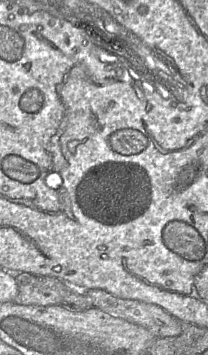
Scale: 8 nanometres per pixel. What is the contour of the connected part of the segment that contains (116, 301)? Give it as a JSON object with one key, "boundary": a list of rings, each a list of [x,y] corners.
{"boundary":[[[89,289],[85,295],[93,307],[142,326],[155,337],[177,336],[182,332],[182,322],[154,304],[122,299],[103,289]]]}

